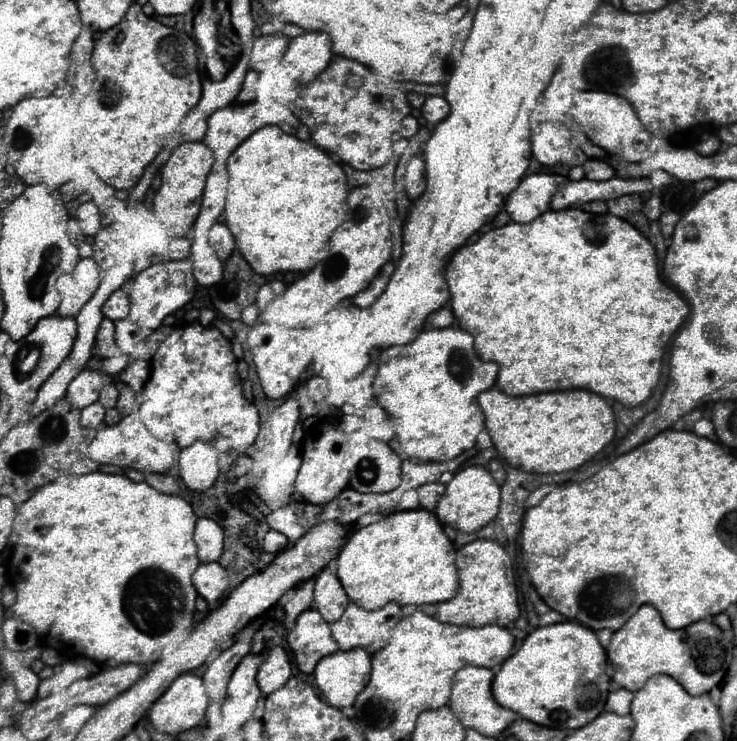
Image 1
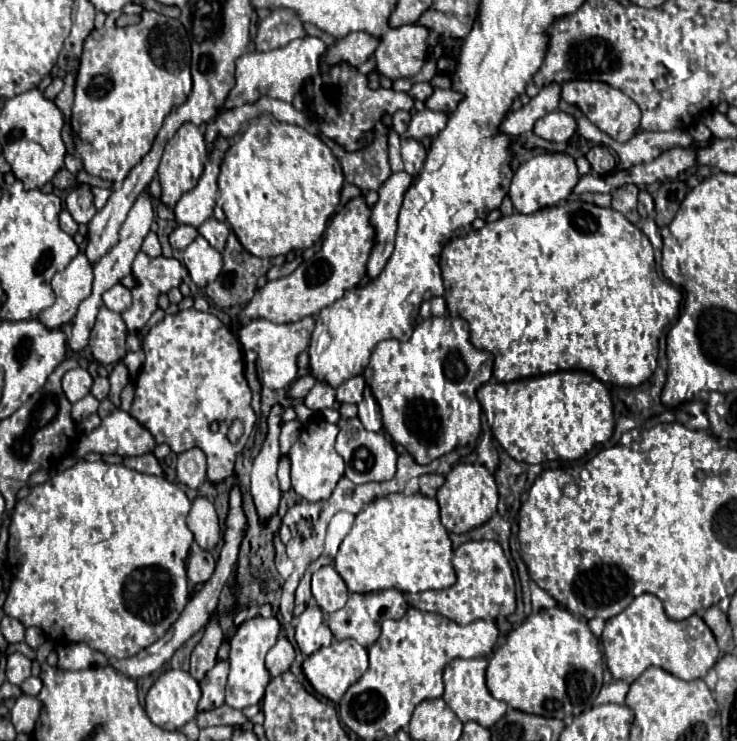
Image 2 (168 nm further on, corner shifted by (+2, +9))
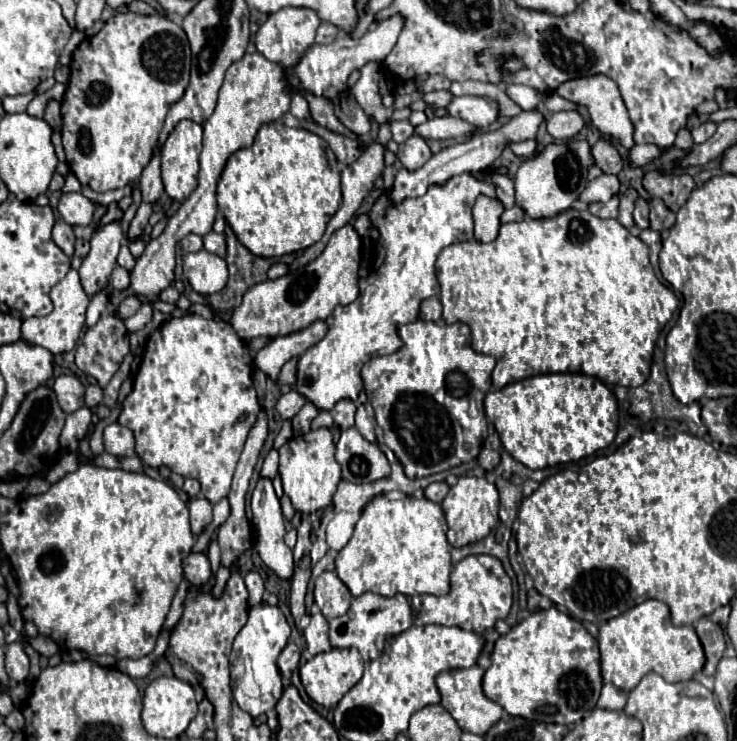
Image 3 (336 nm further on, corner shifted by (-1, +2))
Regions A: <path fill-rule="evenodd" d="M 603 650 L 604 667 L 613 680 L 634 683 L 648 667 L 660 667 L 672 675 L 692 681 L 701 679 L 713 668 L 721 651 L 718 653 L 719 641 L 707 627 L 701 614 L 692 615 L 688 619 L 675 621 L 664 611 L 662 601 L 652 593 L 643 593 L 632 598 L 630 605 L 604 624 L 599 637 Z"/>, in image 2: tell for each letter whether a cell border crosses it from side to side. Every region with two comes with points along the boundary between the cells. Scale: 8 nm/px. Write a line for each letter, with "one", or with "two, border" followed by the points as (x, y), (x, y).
A: one

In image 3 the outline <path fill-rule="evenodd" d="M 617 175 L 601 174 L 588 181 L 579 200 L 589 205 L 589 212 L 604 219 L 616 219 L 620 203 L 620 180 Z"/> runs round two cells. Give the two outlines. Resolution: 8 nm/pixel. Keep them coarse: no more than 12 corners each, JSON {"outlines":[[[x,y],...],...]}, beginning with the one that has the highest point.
{"outlines":[[[617,175],[588,181],[579,200],[607,202],[618,195]],[[620,195],[607,202],[589,204],[589,212],[604,219],[616,219]]]}

